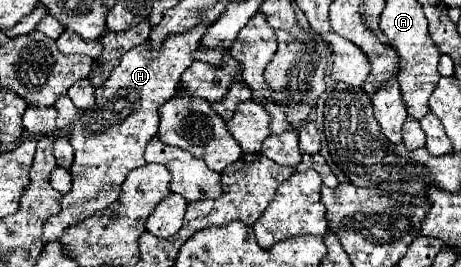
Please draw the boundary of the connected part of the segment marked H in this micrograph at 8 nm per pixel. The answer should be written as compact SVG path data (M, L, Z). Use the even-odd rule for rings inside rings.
M198 25L194 29L188 29L186 33L166 37L166 41L162 41L162 49L150 49L148 43L142 43L126 51L120 59L120 65L112 69L106 83L96 89L94 109L80 111L76 123L72 125L72 189L62 195L60 213L46 219L42 231L44 245L50 241L58 241L64 229L112 205L122 193L126 175L146 163L144 147L158 133L158 107L176 95L180 75L192 63L190 55L194 49L198 49L198 43L204 37L206 29L206 25Z

